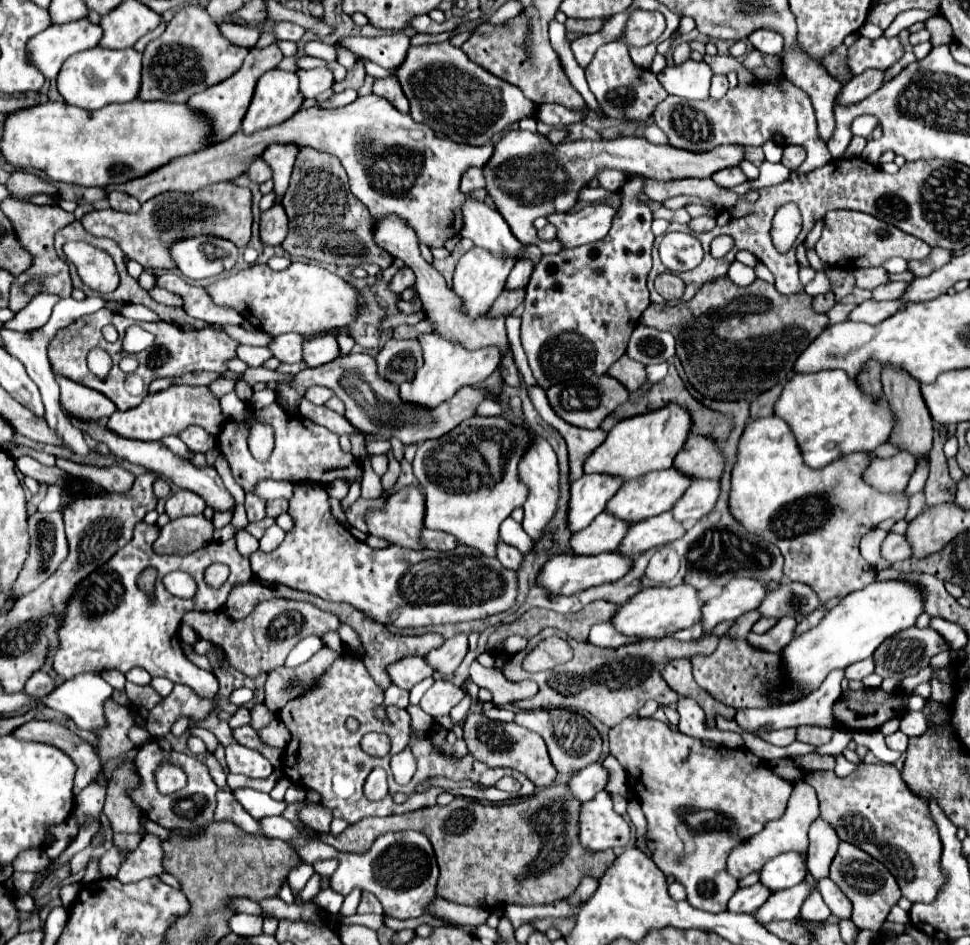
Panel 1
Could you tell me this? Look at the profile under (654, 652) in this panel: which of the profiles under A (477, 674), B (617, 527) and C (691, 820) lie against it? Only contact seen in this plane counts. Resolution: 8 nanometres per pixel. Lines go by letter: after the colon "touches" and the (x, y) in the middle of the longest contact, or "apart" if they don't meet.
A: touches (521, 680)
B: apart
C: touches (619, 722)

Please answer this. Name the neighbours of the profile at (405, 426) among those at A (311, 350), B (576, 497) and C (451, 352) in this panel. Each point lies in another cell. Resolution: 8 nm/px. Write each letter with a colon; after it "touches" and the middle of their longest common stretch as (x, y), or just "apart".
A: touches (323, 364)
B: apart
C: touches (432, 407)

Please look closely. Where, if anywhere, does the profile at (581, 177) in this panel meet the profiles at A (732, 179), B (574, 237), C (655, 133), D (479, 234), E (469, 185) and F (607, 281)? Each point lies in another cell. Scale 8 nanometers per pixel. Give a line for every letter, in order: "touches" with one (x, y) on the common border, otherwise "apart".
A: touches (722, 169)
B: touches (557, 213)
C: touches (652, 142)
D: touches (510, 227)
E: touches (483, 178)
F: touches (552, 253)

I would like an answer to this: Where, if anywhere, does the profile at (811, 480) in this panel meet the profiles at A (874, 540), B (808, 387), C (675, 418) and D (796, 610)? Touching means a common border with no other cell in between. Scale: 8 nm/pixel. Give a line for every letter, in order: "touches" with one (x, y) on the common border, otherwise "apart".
A: touches (867, 532)
B: touches (801, 452)
C: apart
D: touches (806, 584)

